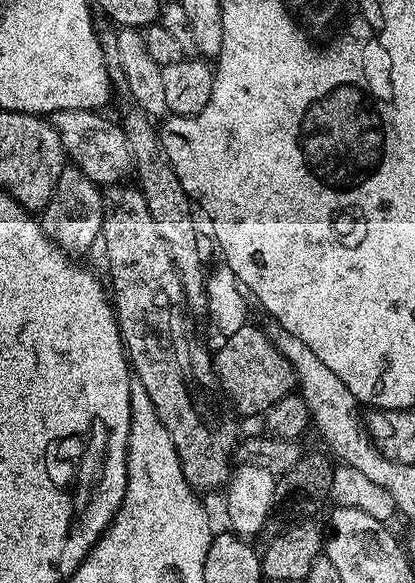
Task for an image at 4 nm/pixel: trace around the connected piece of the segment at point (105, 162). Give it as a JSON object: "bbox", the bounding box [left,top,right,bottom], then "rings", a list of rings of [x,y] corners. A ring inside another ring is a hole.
{"bbox":[51,109,135,187],"rings":[[[64,109],[51,117],[54,127],[61,132],[61,146],[65,148],[66,158],[98,187],[122,184],[125,176],[135,169],[133,151],[127,143],[124,128],[105,115],[91,109]]]}

